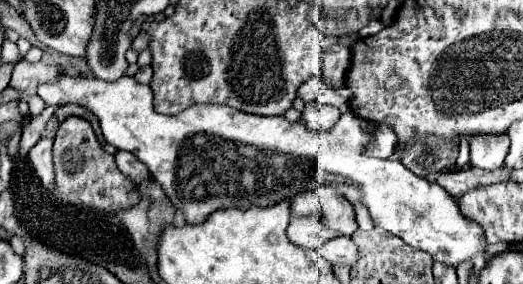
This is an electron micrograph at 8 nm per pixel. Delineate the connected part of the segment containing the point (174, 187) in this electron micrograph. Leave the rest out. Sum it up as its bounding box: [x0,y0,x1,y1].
[37,75,489,265]

